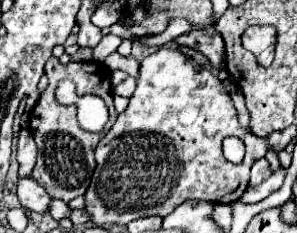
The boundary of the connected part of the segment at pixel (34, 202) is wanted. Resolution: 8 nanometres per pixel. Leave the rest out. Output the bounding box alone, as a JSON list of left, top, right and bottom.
[18,177,50,213]

